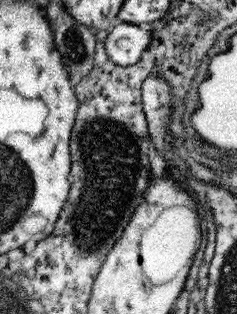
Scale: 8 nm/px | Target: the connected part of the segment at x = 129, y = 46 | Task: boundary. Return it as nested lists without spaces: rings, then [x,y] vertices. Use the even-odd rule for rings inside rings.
[[[121,23],[107,35],[105,50],[111,62],[122,67],[131,67],[141,60],[141,54],[149,46],[149,42],[151,42],[150,31],[141,30],[136,24]]]

